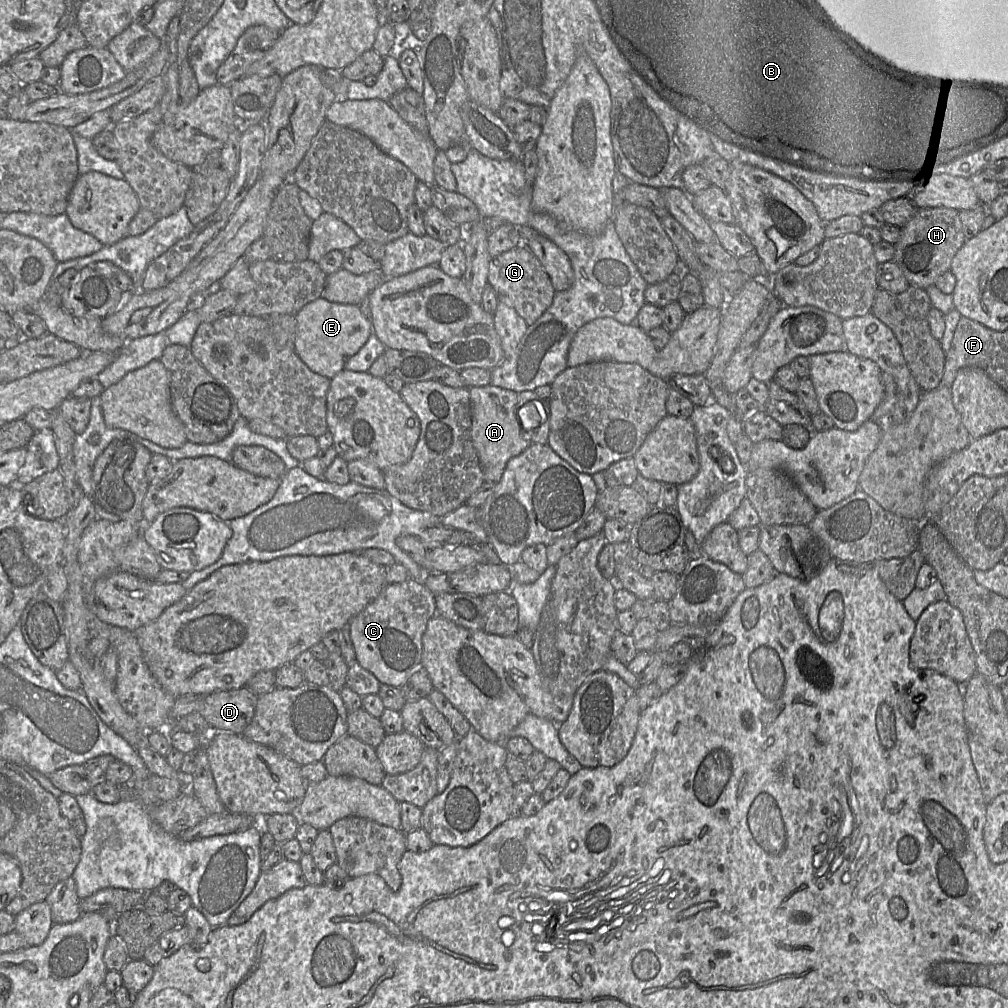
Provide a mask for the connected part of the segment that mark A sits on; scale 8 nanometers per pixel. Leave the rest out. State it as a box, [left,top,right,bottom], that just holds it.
[469,384,531,483]

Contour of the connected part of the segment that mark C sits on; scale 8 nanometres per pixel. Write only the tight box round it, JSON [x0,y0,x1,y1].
[350,579,437,687]

